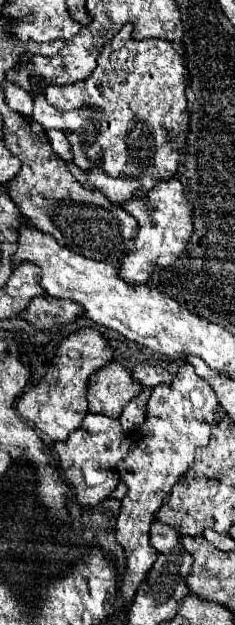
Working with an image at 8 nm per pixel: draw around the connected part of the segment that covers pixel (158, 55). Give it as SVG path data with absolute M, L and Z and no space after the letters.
M126 24L110 42L110 48L104 48L98 56L96 70L82 82L74 82L68 86L48 86L46 96L48 102L60 110L76 110L82 104L92 104L100 110L100 134L90 150L82 150L80 138L76 134L68 134L74 150L74 164L78 168L90 168L98 152L104 156L104 170L108 176L124 176L130 174L144 184L144 190L136 194L142 198L156 182L170 178L176 174L180 166L180 156L184 154L186 134L188 134L188 98L186 98L188 78L186 78L186 54L174 48L174 42L168 40L134 40L134 26Z

